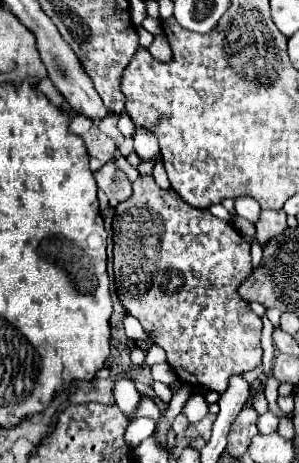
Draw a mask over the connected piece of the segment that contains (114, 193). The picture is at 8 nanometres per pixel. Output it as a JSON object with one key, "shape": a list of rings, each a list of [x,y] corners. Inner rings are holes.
{"shape":[[[113,162],[105,164],[103,168],[99,168],[95,172],[95,180],[101,192],[105,192],[105,196],[109,198],[109,204],[115,206],[119,202],[125,202],[133,190],[127,174],[123,170],[119,170]]]}

